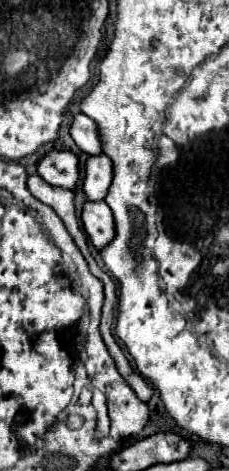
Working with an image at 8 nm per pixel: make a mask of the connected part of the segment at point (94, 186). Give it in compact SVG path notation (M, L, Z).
M90 156L86 162L86 176L84 176L84 192L88 200L98 202L106 198L112 180L112 164L108 156Z

